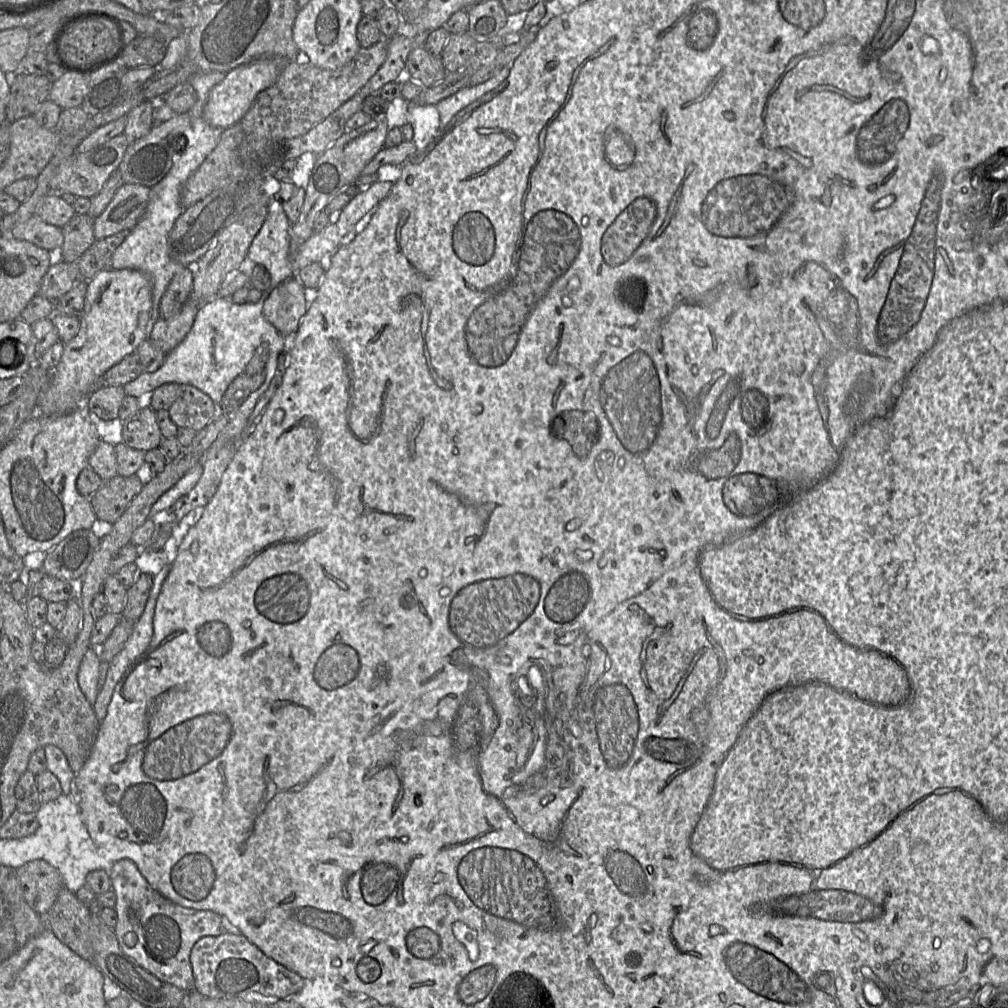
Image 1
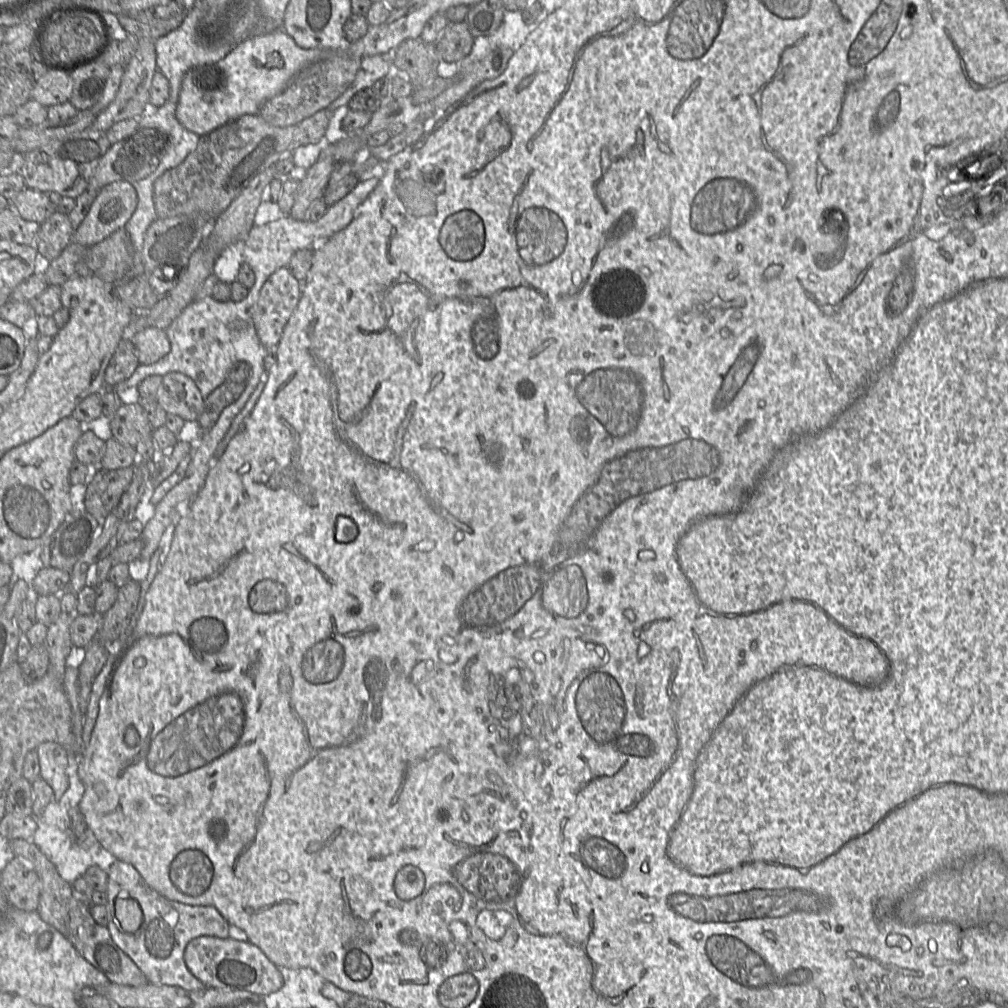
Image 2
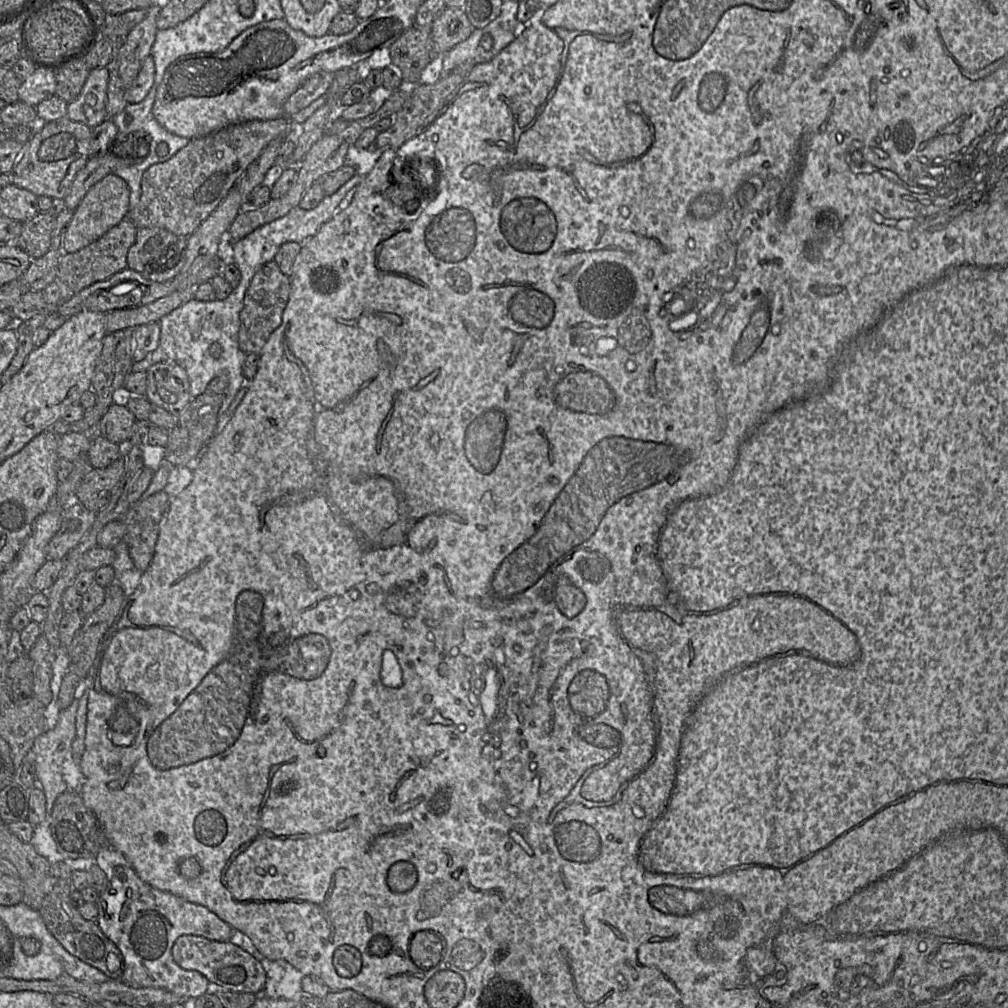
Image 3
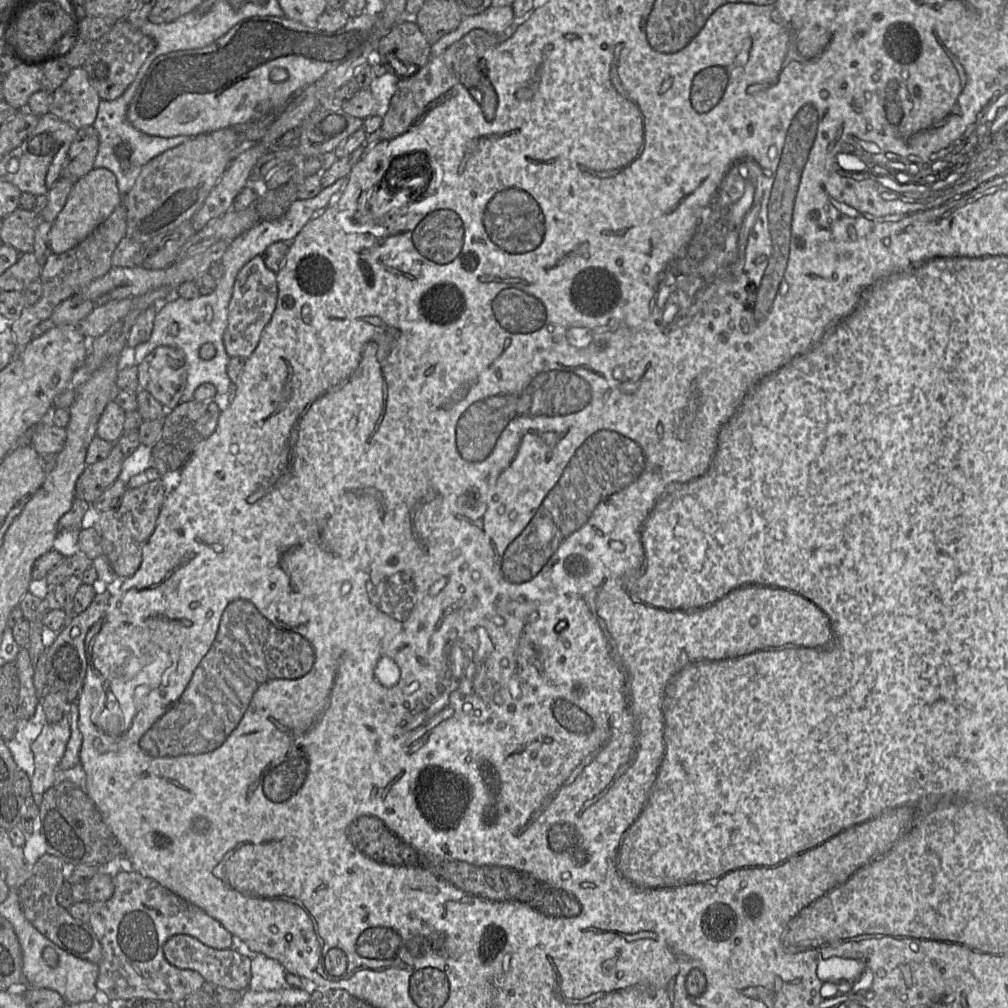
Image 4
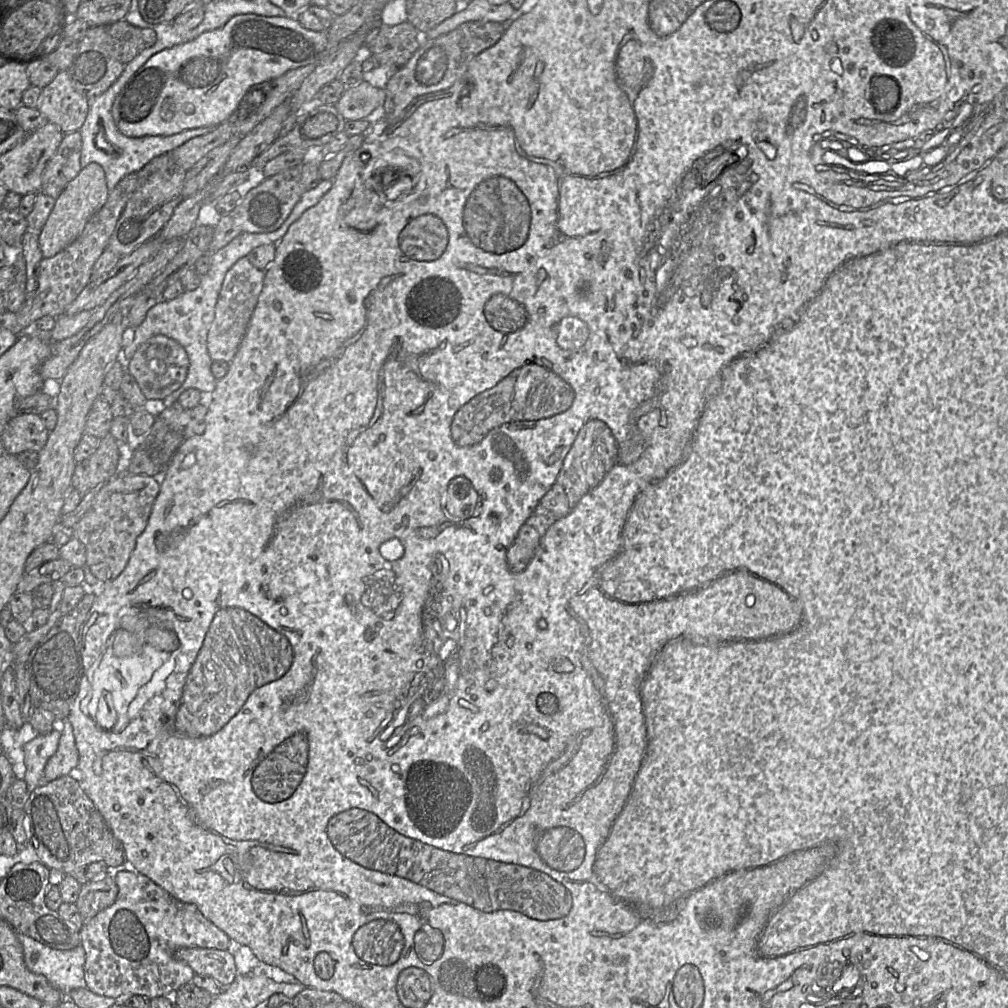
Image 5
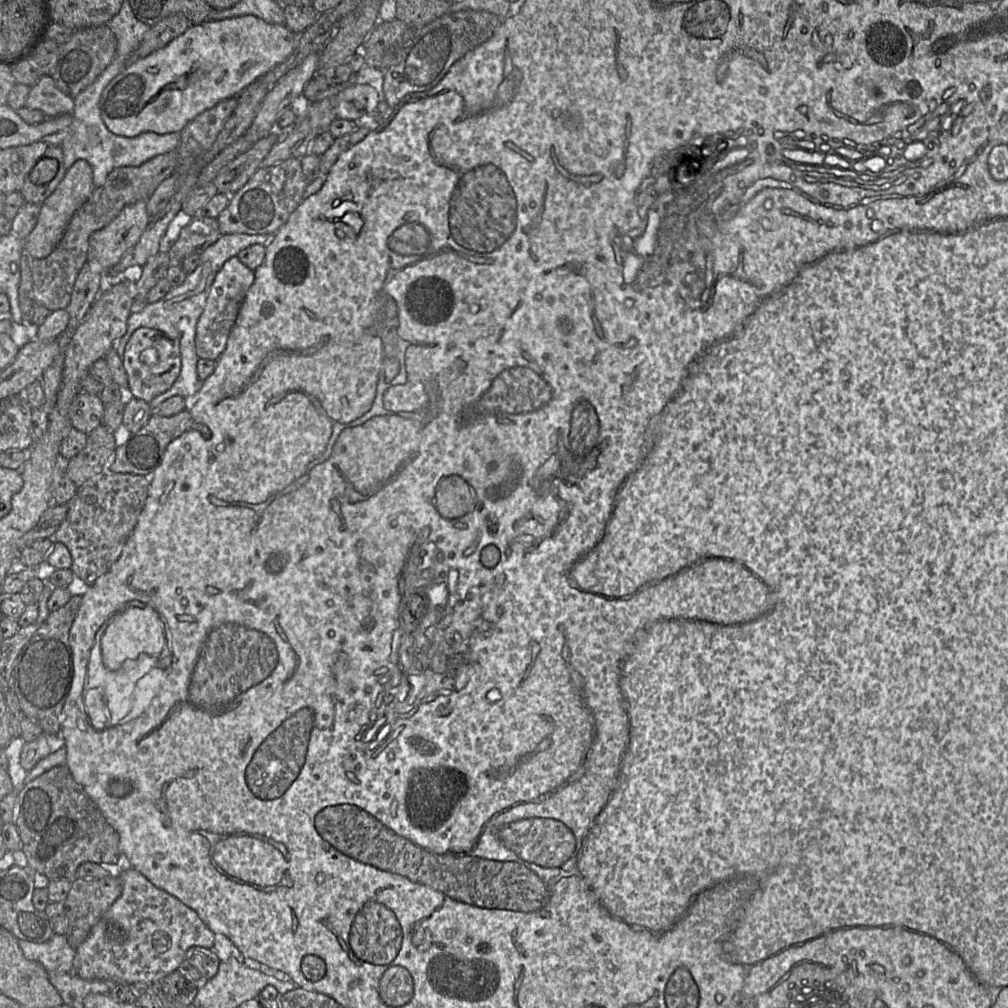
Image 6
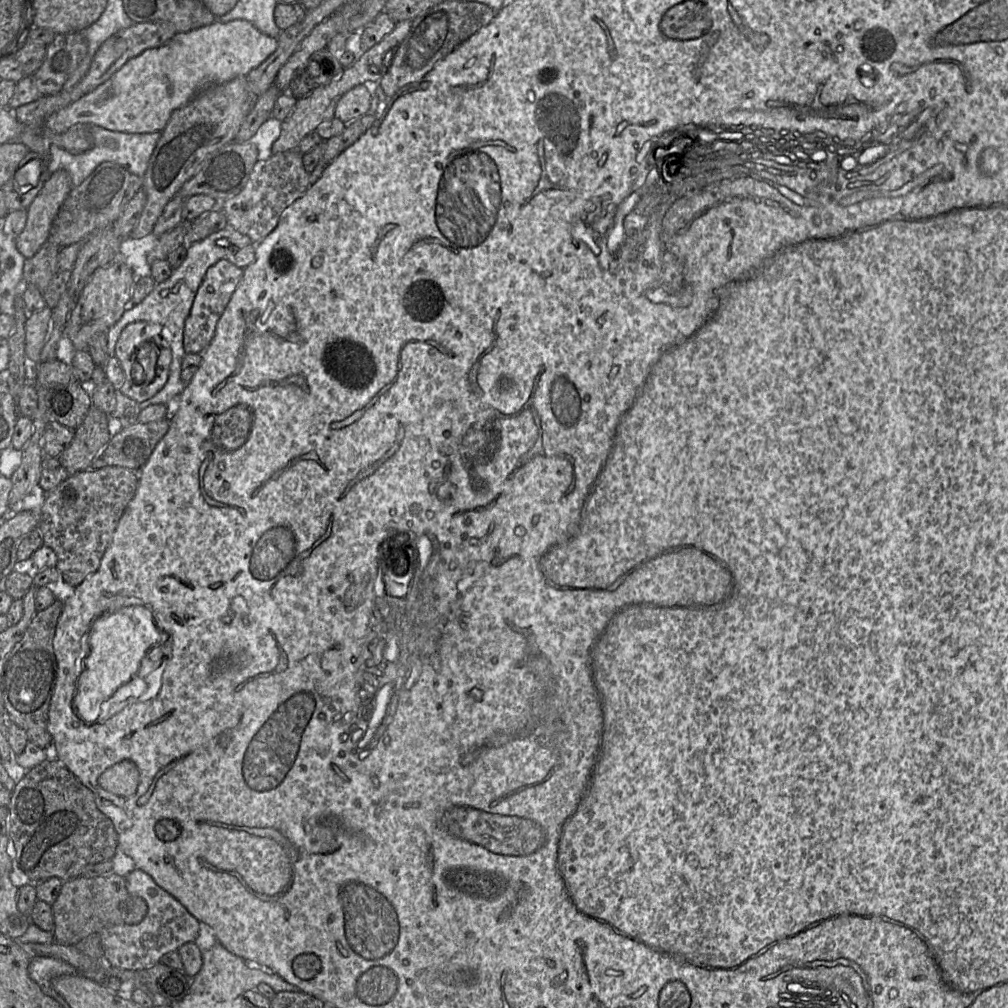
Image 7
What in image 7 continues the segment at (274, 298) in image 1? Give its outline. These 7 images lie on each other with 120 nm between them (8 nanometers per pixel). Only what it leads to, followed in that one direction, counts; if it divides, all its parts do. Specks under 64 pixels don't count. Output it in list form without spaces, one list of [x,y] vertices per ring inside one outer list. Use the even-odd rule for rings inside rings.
[[[222,259],[210,266],[197,290],[190,313],[185,320],[183,347],[186,353],[201,353],[214,337],[218,320],[243,277],[243,269]]]

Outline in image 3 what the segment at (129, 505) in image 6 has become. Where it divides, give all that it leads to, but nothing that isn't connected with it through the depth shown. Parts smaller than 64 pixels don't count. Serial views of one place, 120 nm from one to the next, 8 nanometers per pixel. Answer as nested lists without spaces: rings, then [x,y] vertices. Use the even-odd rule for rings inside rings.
[[[161,490],[131,504],[129,510],[120,518],[126,527],[122,541],[128,547],[135,568],[141,572],[144,572],[152,561],[160,522],[169,503],[170,497]]]

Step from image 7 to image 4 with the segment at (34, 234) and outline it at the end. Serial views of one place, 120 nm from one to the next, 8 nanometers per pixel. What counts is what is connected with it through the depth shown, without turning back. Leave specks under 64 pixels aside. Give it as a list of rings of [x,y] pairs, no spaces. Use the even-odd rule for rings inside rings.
[[[93,168],[73,185],[65,206],[52,222],[48,235],[52,254],[64,253],[87,238],[123,201],[117,178],[106,168]]]

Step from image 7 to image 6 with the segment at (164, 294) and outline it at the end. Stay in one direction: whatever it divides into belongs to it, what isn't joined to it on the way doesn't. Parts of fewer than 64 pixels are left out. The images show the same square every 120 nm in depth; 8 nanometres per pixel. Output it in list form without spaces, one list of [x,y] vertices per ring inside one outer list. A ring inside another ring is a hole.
[[[245,233],[222,234],[214,244],[199,254],[200,263],[198,267],[192,273],[187,275],[182,285],[172,287],[161,300],[154,303],[147,303],[142,311],[131,312],[127,321],[127,331],[115,344],[115,350],[121,358],[123,357],[127,342],[131,335],[140,327],[148,327],[163,331],[177,341],[180,347],[180,374],[170,389],[148,402],[151,409],[158,407],[162,402],[173,396],[182,396],[188,400],[189,397],[195,396],[198,393],[202,381],[197,374],[197,362],[199,357],[195,349],[196,326],[198,319],[205,308],[206,300],[215,276],[221,270],[223,264],[230,258],[237,256],[241,250],[254,244],[266,246],[273,235],[274,234],[260,235]]]

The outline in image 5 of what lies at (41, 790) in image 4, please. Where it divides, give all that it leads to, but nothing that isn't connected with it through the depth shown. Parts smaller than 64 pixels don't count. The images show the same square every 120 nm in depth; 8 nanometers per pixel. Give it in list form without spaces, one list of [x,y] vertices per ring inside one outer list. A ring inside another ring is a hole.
[[[53,730],[47,734],[38,735],[24,745],[24,763],[26,765],[24,780],[28,793],[42,784],[44,768],[47,761],[56,753],[60,737],[61,732]]]

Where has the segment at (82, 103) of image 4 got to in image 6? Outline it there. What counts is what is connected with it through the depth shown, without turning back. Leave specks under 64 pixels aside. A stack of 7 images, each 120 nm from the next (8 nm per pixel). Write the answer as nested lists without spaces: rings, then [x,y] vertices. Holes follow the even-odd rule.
[[[41,76],[30,88],[25,107],[42,111],[46,118],[54,118],[64,114],[72,114],[74,98],[62,93],[51,76]]]

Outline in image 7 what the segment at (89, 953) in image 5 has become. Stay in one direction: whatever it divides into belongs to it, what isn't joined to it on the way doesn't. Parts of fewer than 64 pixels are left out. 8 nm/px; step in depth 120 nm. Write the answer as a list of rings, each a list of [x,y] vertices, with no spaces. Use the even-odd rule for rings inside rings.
[[[135,869],[125,876],[125,880],[128,892],[142,898],[147,903],[148,911],[138,924],[115,925],[101,931],[103,957],[112,966],[133,971],[147,969],[160,963],[166,953],[177,951],[185,943],[196,940],[199,921],[149,874]]]

